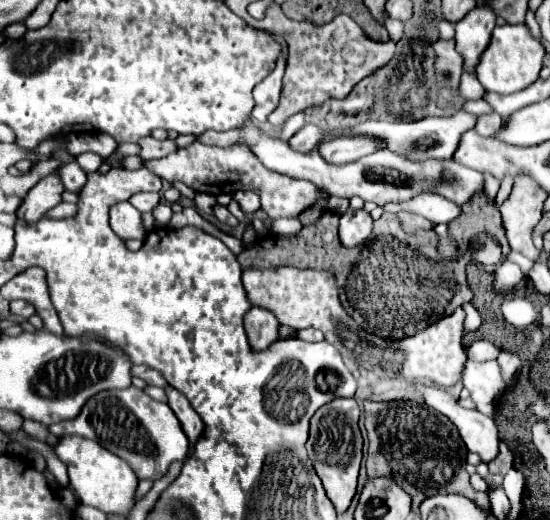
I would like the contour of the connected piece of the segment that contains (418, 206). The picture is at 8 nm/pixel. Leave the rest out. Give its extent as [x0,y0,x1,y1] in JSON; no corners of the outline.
[383,193,461,224]

